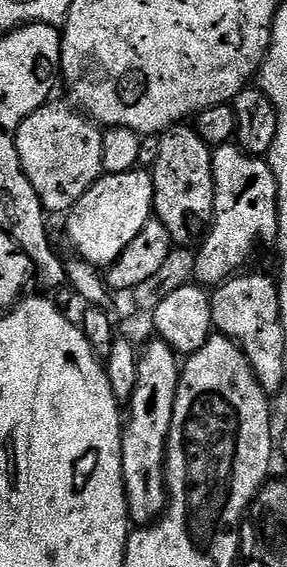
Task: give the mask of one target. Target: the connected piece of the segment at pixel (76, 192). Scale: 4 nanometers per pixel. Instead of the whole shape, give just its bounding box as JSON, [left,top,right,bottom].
[16,102,105,214]

